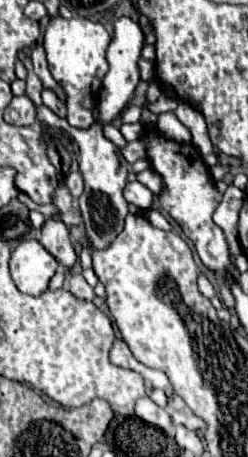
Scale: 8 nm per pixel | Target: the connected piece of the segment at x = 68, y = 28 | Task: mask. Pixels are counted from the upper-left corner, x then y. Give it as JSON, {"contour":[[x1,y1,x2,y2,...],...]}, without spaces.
{"contour":[[57,17,57,19,51,19,47,25,47,31,43,35,43,47,47,51,49,71,65,91,67,121,71,127,87,129,93,123,95,95,107,73,105,51,109,41,111,41,111,35,101,23,89,21,83,17,73,17,73,19]]}

